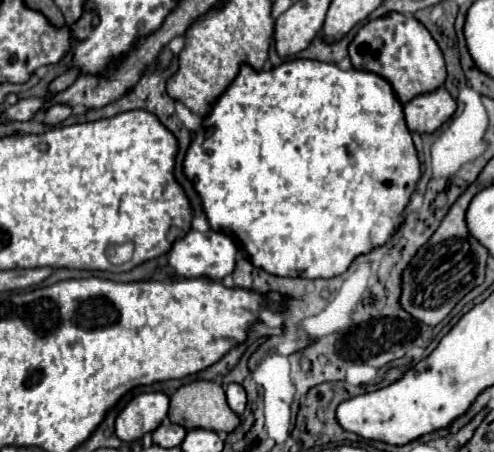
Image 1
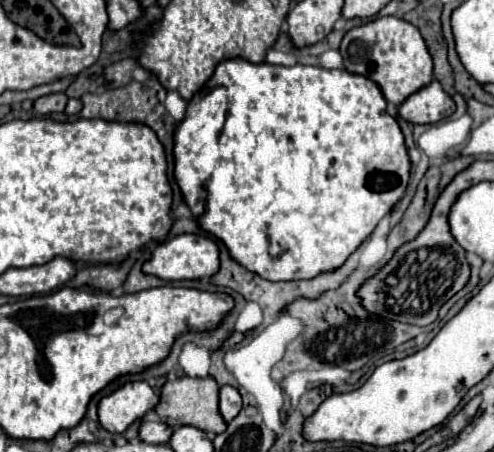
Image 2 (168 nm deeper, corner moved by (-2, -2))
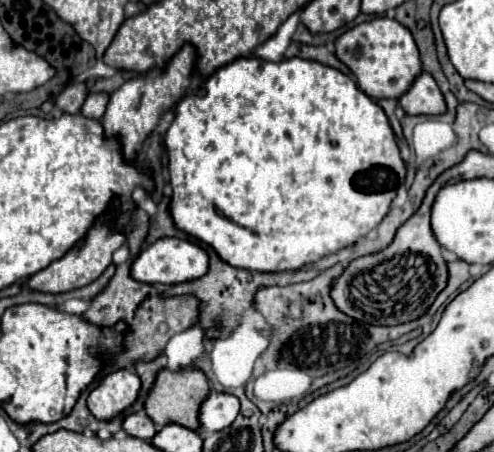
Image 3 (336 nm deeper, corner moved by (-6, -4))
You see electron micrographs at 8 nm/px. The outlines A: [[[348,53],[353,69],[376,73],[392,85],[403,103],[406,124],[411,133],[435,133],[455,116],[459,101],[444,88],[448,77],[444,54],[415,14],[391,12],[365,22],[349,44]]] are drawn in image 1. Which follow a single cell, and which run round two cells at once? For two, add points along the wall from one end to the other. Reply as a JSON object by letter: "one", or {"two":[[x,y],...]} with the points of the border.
{"A":{"two":[[443,86],[416,95],[403,104]]}}

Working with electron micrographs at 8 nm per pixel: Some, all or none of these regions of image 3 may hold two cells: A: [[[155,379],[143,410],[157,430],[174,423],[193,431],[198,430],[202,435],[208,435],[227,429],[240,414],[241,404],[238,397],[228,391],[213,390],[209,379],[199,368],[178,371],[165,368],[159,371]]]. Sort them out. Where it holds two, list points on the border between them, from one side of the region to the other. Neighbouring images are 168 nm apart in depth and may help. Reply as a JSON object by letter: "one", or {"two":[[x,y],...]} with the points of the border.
{"A":{"two":[[212,389],[198,409],[198,429]]}}

